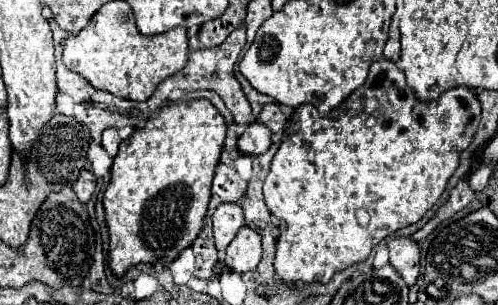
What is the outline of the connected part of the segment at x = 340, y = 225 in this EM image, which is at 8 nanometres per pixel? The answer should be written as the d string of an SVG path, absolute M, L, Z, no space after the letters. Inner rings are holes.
M379 59L371 65L367 81L329 113L329 121L311 105L297 107L263 185L265 203L279 223L275 255L277 281L287 287L297 281L329 283L335 273L365 261L381 239L417 223L445 191L461 153L473 141L479 117L481 105L475 91L455 87L437 101L423 103L415 99L403 71L389 59Z

